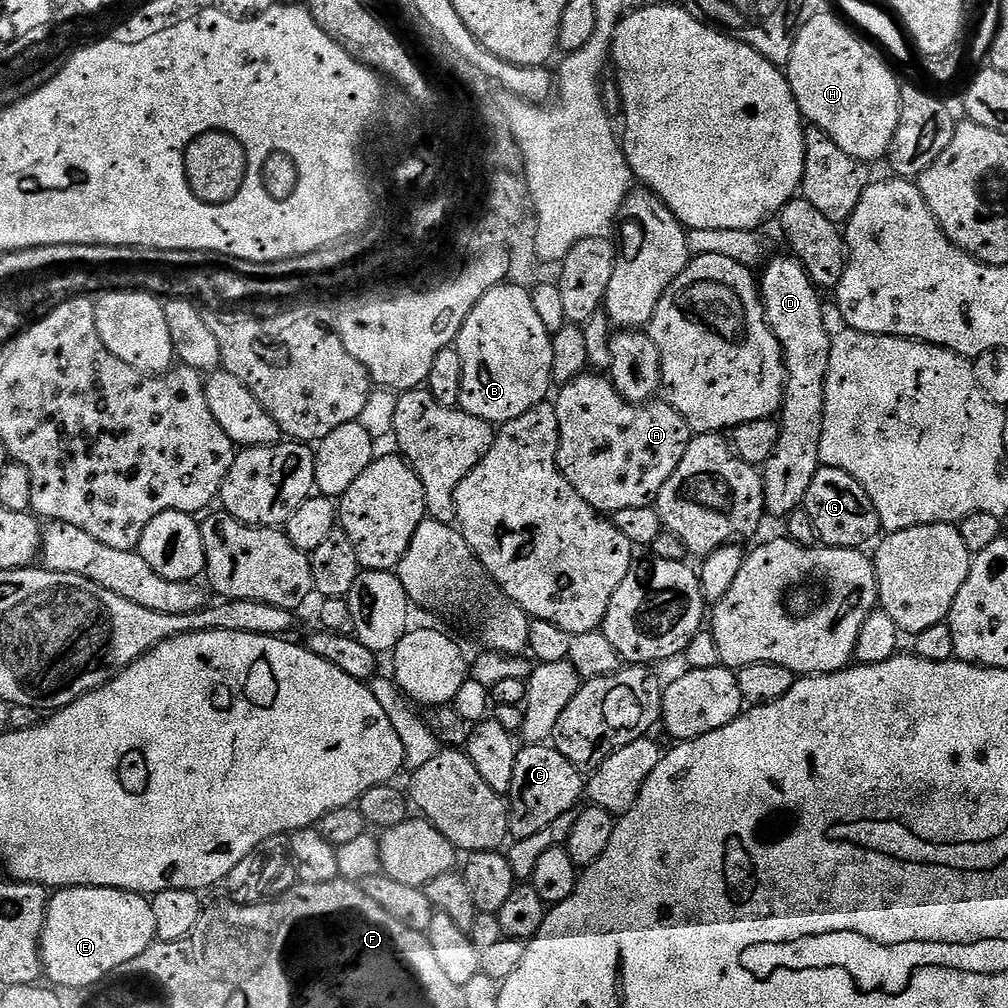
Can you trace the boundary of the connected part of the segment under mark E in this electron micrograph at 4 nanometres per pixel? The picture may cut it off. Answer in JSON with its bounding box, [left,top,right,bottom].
[40,888,156,990]

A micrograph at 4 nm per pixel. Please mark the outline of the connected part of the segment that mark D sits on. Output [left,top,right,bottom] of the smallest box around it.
[758,254,832,518]

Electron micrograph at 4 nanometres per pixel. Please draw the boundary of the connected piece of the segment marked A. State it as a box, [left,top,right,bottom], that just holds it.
[554,374,693,514]

